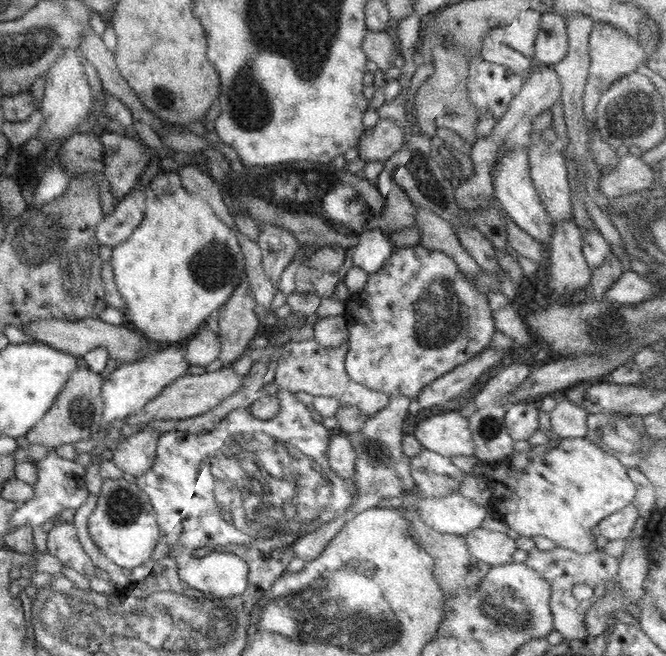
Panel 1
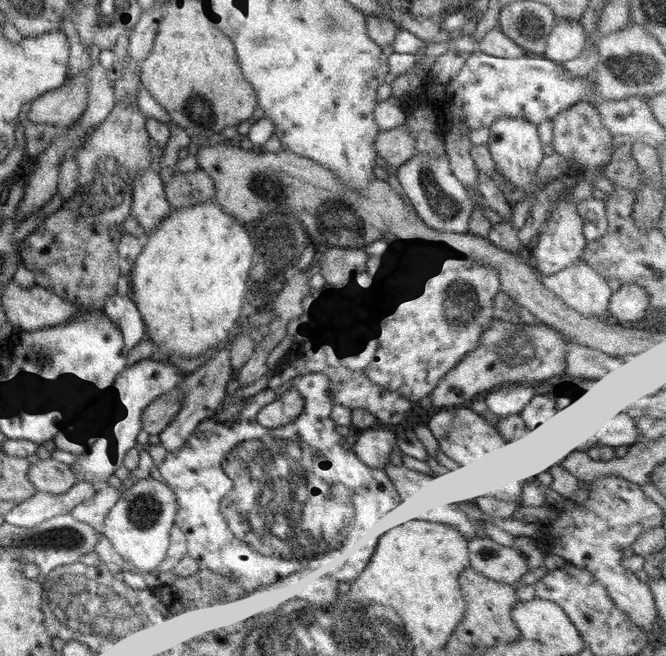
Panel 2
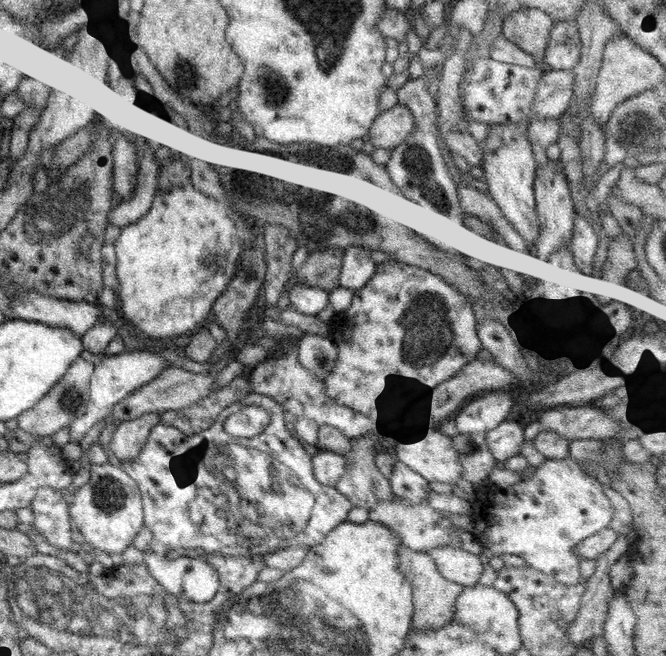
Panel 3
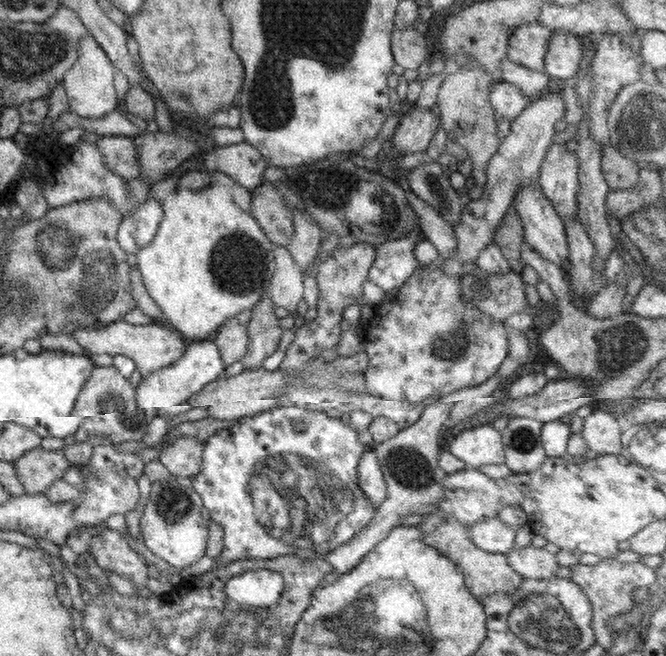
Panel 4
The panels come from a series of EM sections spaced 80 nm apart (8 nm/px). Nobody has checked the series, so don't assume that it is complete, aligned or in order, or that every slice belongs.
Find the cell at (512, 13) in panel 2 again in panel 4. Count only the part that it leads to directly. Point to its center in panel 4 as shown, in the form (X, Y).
(528, 46)

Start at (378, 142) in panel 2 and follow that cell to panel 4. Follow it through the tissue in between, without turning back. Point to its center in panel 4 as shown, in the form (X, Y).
(416, 130)

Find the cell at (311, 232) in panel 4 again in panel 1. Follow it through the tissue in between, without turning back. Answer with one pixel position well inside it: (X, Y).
(279, 248)

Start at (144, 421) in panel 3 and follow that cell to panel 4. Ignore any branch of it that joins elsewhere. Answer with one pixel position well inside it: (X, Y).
(182, 458)

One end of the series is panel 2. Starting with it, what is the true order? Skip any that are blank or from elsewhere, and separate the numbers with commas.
2, 3, 1, 4

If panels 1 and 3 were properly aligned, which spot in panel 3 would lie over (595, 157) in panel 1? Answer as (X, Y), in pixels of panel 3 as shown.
(599, 168)

